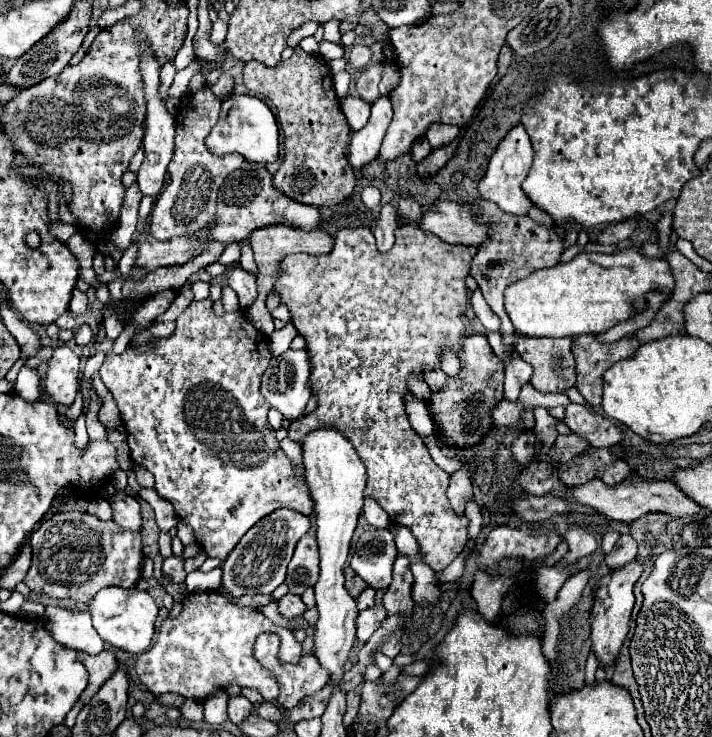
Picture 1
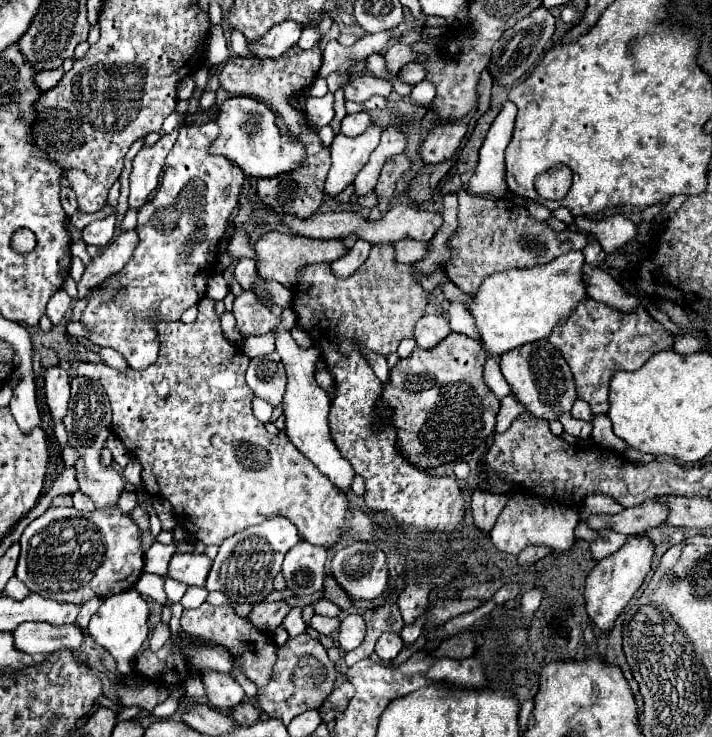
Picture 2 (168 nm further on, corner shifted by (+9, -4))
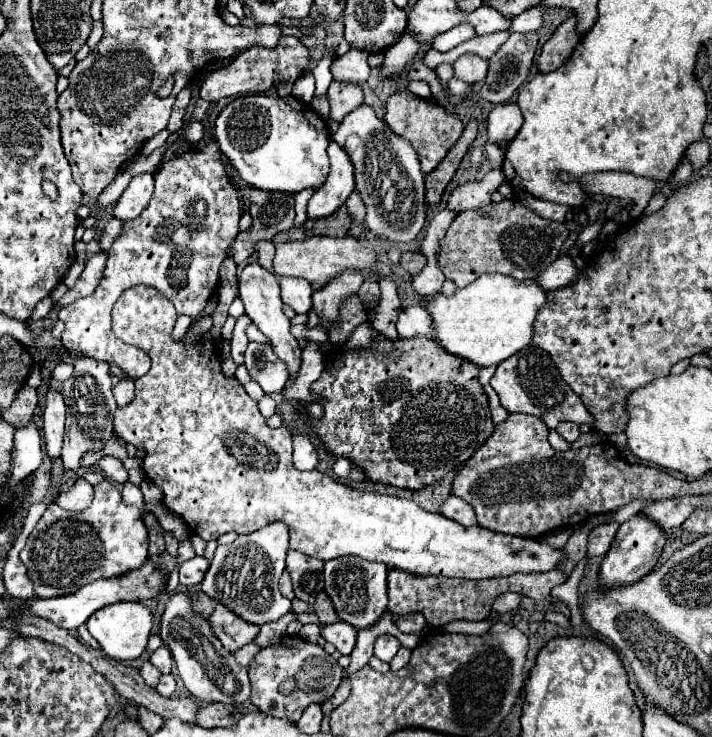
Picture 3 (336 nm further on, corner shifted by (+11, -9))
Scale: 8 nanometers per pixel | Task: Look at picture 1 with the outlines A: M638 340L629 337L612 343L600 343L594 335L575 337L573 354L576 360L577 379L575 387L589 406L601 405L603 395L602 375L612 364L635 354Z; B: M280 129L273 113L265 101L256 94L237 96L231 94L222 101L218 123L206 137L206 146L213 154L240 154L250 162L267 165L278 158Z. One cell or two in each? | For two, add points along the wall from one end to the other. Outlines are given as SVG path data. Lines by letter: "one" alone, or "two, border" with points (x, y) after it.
A: one
B: one

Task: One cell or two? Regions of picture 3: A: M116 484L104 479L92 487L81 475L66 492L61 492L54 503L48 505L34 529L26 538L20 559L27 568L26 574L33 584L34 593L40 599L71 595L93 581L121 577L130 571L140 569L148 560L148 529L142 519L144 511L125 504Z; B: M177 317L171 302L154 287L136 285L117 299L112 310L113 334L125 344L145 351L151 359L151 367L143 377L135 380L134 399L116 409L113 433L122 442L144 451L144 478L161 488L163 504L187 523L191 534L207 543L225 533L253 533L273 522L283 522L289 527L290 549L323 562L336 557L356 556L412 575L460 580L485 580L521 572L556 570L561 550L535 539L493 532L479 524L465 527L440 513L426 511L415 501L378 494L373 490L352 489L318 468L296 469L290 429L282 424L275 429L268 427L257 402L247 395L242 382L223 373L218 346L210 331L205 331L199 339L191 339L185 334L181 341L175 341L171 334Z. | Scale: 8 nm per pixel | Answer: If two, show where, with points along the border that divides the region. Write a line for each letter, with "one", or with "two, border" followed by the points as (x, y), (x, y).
A: two, border (94, 487), (92, 500), (83, 509), (70, 511), (54, 502)
B: one

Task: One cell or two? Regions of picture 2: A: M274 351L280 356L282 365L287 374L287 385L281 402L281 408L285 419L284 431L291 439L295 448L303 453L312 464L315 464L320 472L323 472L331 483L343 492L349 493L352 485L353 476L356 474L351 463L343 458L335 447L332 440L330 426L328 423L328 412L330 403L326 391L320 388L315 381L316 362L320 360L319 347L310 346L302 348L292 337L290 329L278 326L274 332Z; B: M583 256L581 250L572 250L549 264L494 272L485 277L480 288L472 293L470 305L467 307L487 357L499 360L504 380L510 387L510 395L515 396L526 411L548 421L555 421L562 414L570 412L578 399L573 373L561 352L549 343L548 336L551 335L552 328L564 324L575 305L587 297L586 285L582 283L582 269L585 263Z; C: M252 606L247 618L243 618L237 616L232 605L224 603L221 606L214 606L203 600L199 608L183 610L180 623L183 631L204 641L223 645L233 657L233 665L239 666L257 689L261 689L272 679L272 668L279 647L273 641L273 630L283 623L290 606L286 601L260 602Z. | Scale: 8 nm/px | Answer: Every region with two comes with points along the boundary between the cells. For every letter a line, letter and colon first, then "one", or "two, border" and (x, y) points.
A: one
B: two, border (547, 339), (530, 341), (514, 347), (505, 351), (498, 359)
C: two, border (246, 618), (260, 631), (271, 636)

